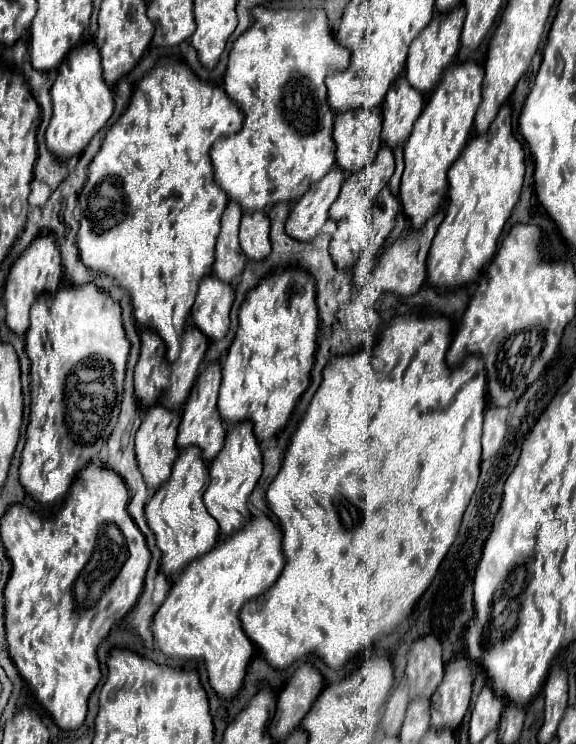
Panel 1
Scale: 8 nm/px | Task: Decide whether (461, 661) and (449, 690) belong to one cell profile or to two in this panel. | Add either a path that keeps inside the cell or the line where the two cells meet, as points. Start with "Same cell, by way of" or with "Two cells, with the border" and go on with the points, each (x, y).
Same cell, by way of (455, 676)

